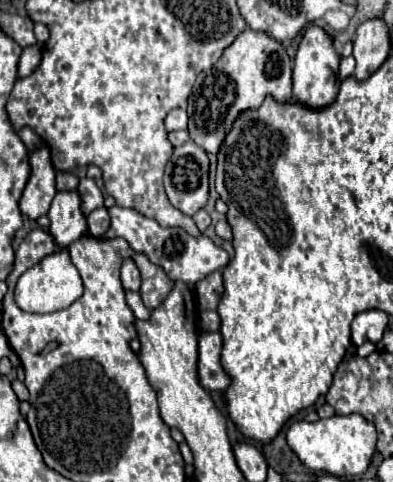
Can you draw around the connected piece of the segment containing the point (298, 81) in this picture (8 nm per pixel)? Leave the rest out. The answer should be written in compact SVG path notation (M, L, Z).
M309 24L301 36L301 42L293 60L293 98L311 108L329 106L335 100L341 84L339 62L341 62L341 56L335 50L335 42L331 34L317 24Z

